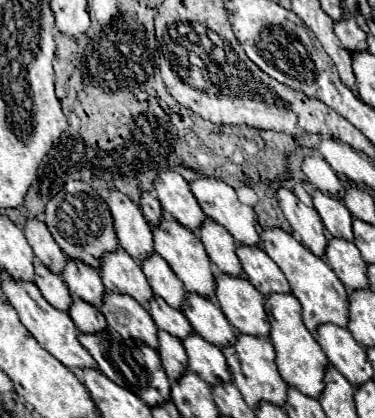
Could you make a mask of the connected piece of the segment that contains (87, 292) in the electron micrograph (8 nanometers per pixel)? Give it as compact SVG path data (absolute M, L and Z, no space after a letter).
M68 259L62 271L62 279L68 285L72 297L80 297L96 307L102 305L102 295L106 289L100 283L100 275L94 267L88 267L80 259Z

